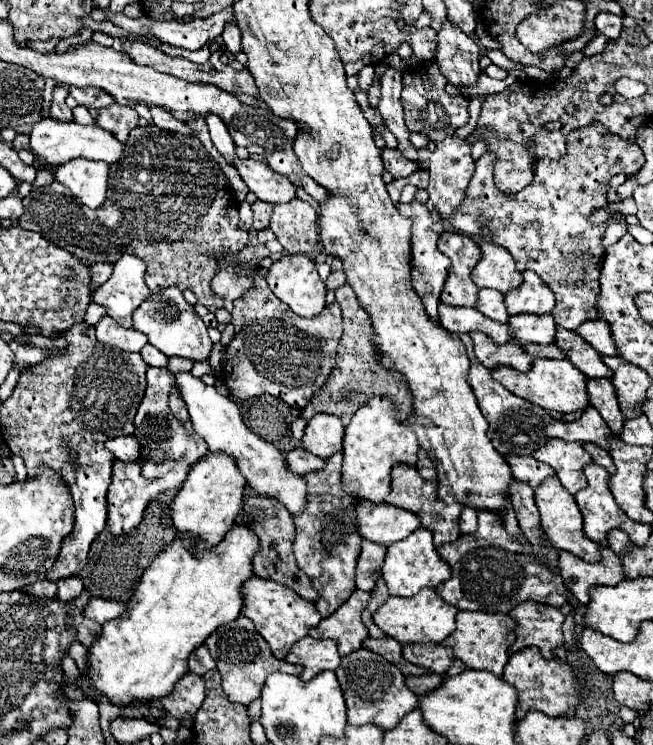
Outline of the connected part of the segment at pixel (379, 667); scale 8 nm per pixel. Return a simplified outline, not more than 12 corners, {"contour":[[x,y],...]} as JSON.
{"contour":[[368,649],[336,669],[350,725],[392,729],[418,705],[400,669]]}

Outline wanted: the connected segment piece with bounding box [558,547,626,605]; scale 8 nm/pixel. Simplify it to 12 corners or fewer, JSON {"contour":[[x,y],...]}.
{"contour":[[608,547],[604,561],[586,563],[562,551],[558,567],[582,605],[590,587],[626,579],[620,557]]}

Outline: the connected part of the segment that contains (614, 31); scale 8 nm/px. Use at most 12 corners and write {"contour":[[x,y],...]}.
{"contour":[[598,13],[596,29],[608,39],[620,37],[622,15]]}

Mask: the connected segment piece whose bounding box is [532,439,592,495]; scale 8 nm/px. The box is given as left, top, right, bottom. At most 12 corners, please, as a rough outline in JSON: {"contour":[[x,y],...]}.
{"contour":[[548,439],[532,453],[574,495],[592,461],[580,441]]}

